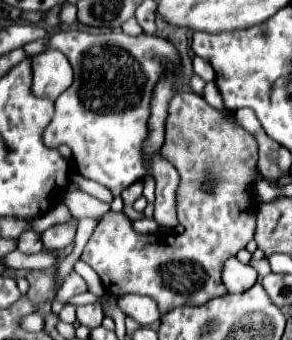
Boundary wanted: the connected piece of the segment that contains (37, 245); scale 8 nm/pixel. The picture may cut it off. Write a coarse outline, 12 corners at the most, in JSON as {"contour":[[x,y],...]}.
{"contour":[[37,231],[21,233],[17,251],[25,255],[43,249]]}

